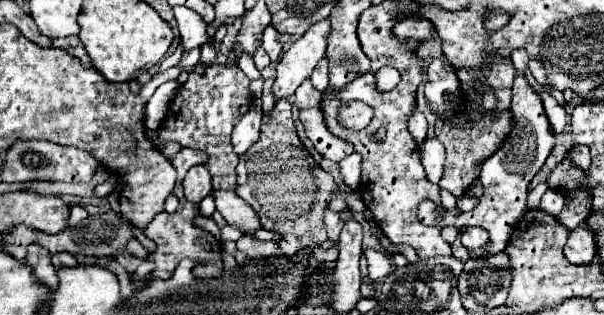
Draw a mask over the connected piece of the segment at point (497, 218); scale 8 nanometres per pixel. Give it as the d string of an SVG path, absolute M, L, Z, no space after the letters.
M516 71L516 79L512 85L512 115L514 115L514 127L506 143L494 153L484 165L480 173L480 181L484 187L484 195L480 197L478 205L464 213L456 209L446 209L438 207L434 201L422 201L418 205L418 217L422 219L424 225L440 225L440 227L468 227L476 225L488 231L490 239L484 249L478 251L468 251L468 257L490 257L500 253L506 247L506 241L510 239L510 233L516 225L516 221L526 213L526 195L528 195L528 183L532 177L540 171L544 161L548 159L556 139L554 131L550 127L550 121L544 113L542 99L540 95L532 89L528 79Z

